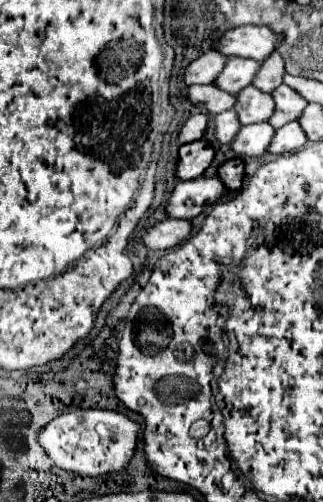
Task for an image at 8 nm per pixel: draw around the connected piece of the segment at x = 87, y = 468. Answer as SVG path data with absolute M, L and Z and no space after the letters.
M76 409L66 415L58 415L38 433L38 443L48 459L70 473L82 477L102 477L120 473L132 461L138 447L138 433L142 423L132 419L128 413L112 409Z

